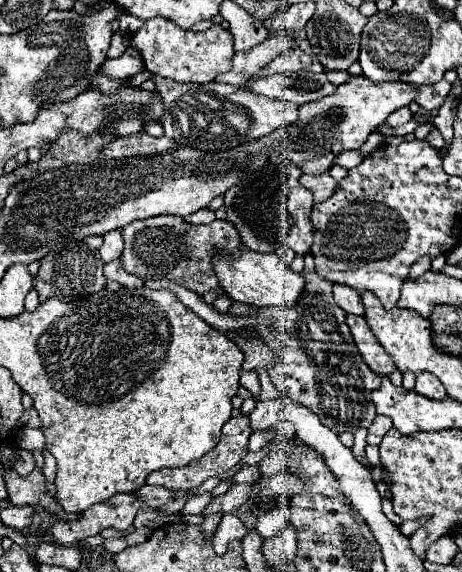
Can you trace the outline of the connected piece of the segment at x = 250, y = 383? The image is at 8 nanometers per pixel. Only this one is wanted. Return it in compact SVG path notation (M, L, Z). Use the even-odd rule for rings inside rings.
M243 371L243 373L241 373L241 385L243 385L245 389L249 389L249 391L253 393L253 397L257 397L261 390L257 371Z

